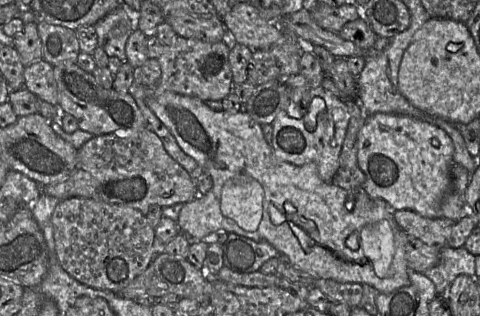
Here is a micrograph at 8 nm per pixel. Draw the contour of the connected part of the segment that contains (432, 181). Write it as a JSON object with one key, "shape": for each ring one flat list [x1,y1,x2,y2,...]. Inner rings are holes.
{"shape":[[398,114,368,115,357,139,358,165,365,175,363,188,369,196,385,200,395,211,411,210,427,218,441,218,442,204,451,186,454,143,450,136,428,122]]}

